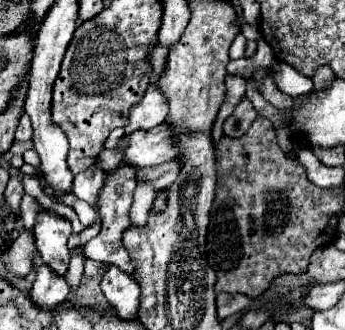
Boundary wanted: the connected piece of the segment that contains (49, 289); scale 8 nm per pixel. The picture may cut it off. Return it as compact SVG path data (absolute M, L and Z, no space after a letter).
M45 265L37 267L37 279L29 291L31 303L39 309L55 309L59 307L67 295L69 295L69 285L65 277L53 275Z

